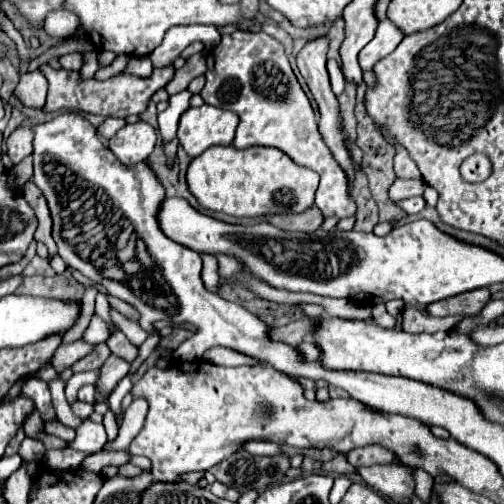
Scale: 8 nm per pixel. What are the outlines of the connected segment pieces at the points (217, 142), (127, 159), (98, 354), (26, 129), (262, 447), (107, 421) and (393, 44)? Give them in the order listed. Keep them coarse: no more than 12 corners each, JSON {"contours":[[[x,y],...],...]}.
{"contours":[[[188,108],[178,140],[190,158],[234,140],[238,116]],[[146,122],[126,124],[110,150],[122,164],[144,162],[156,146]],[[98,344],[92,354],[80,359],[74,373],[96,370],[110,356],[106,344]],[[20,126],[10,134],[6,146],[14,164],[32,154],[34,132]],[[274,442],[242,444],[240,450],[246,450],[254,456],[272,456],[280,452]],[[110,409],[104,415],[103,425],[107,442],[114,442],[118,425]],[[388,18],[362,50],[362,70],[398,48],[404,32]]]}

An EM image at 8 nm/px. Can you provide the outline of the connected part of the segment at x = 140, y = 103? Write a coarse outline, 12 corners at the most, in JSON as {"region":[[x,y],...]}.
{"region":[[48,62],[44,112],[142,114],[174,76],[119,73],[102,82]]}

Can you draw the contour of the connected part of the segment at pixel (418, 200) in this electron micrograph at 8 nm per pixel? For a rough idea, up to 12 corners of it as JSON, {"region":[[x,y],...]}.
{"region":[[422,196],[396,202],[406,214],[418,214],[426,206]]}

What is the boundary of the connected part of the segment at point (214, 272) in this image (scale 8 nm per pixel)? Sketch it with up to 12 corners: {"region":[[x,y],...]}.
{"region":[[200,254],[202,280],[218,292],[218,262],[212,254]]}

